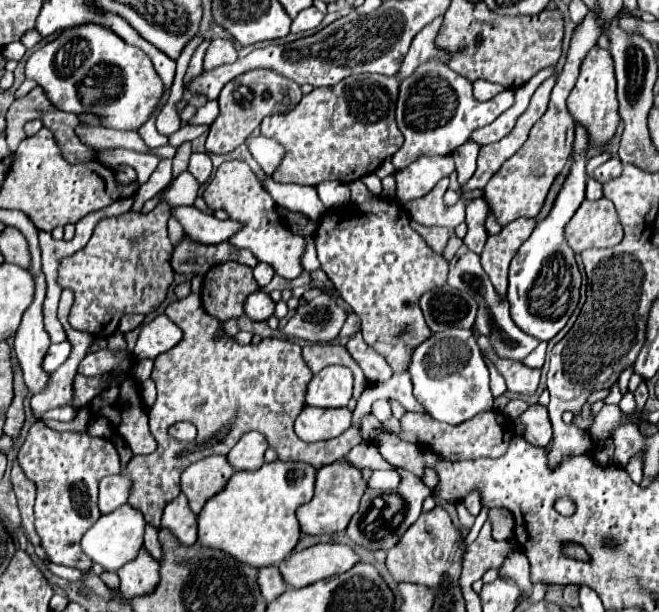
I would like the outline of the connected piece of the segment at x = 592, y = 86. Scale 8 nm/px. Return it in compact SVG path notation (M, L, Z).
M593 47L589 55L581 63L581 71L577 77L577 83L567 99L569 113L573 115L575 123L581 123L589 131L589 139L593 145L605 145L619 125L619 113L617 113L617 95L615 95L615 75L613 75L613 59L609 57L607 49Z

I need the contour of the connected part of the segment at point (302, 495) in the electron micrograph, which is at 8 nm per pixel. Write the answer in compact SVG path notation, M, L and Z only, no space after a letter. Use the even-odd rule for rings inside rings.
M273 461L257 471L237 471L223 493L211 497L199 513L199 541L253 567L279 565L301 539L295 511L311 501L315 475L315 467L303 461Z

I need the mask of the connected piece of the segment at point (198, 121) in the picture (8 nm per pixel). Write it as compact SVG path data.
M209 101L209 103L205 103L203 107L197 109L197 113L195 113L193 119L189 121L189 125L211 125L211 123L215 121L217 113L219 113L217 101Z

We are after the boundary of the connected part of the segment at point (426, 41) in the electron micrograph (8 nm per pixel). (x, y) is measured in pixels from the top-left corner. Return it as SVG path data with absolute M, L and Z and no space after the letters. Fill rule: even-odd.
M437 17L435 21L431 21L427 27L423 27L423 29L415 35L415 39L413 39L413 43L411 43L411 47L409 47L409 53L407 53L407 57L405 57L403 65L401 65L401 71L399 71L399 75L397 75L399 79L409 77L409 73L413 73L413 71L417 69L417 65L425 63L429 57L439 57L443 63L447 61L445 53L441 53L441 49L437 49L437 47L433 45L439 27L441 27L441 17Z

